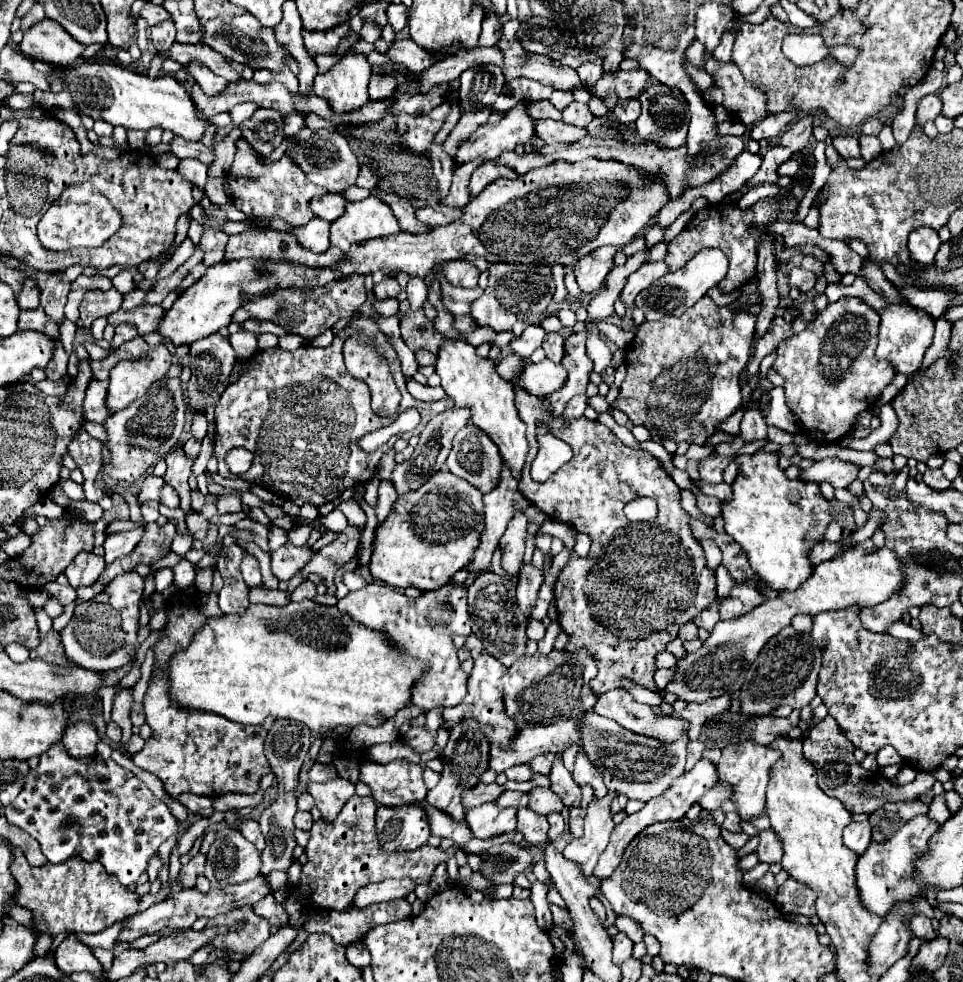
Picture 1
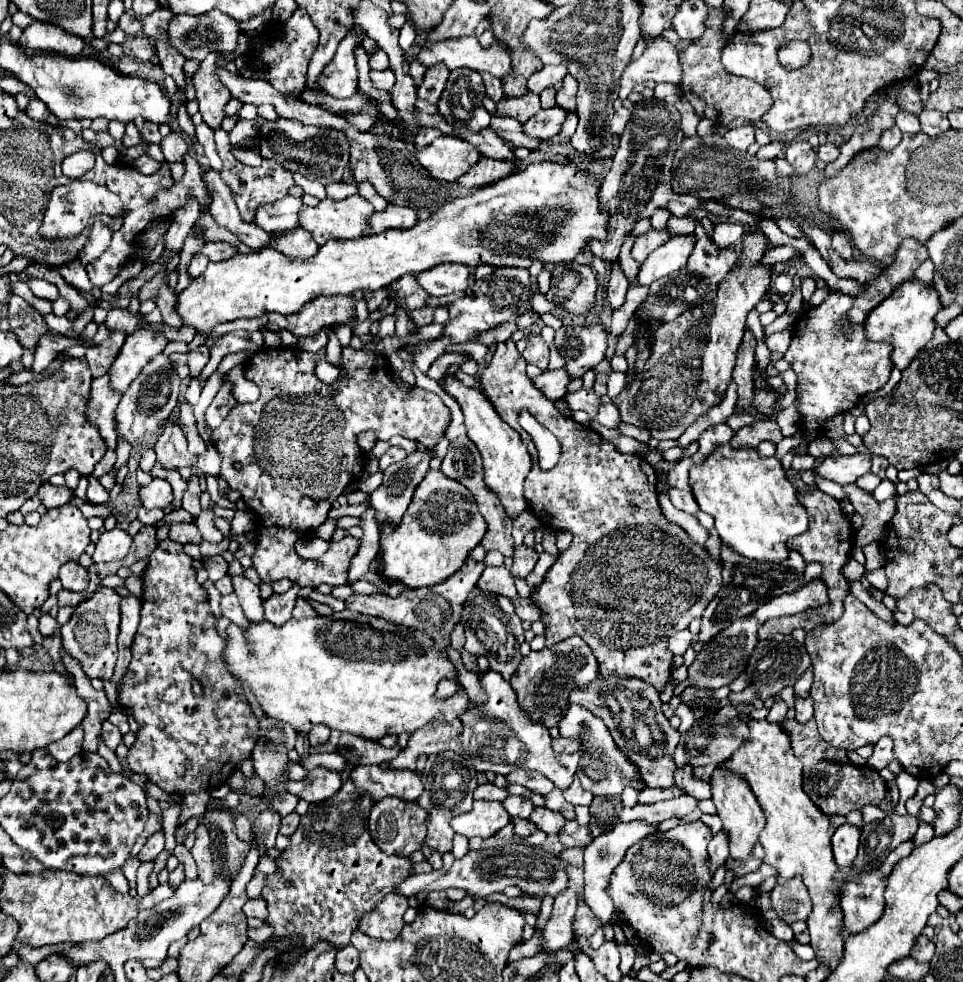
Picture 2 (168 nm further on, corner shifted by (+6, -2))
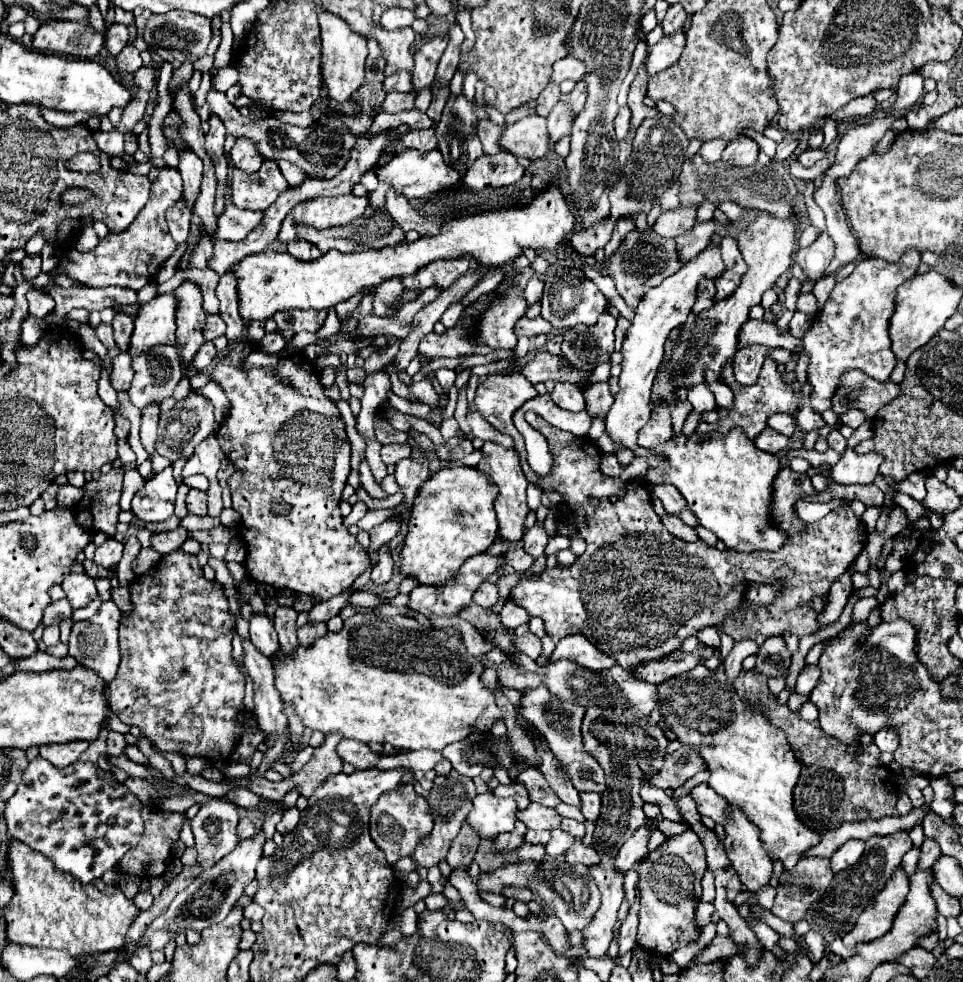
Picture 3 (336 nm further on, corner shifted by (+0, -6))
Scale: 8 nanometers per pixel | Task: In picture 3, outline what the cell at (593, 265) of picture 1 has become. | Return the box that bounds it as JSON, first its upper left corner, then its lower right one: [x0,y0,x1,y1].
[542,266,608,328]

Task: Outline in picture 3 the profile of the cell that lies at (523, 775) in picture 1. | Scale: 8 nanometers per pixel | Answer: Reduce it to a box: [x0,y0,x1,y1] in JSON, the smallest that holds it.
[518,768,560,808]

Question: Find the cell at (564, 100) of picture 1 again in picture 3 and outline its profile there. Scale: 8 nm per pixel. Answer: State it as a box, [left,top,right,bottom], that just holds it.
[536,82,560,118]

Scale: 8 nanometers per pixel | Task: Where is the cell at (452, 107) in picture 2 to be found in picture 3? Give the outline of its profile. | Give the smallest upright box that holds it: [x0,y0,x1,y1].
[434,96,482,174]

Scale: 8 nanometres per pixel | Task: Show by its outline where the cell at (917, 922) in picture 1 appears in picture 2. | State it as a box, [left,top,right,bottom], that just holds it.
[910,934,936,962]

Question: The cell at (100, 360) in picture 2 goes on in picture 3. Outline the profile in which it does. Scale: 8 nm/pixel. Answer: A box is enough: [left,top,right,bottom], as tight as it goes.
[112,312,134,352]

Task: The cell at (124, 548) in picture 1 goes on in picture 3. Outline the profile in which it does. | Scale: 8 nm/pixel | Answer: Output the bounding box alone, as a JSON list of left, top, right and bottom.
[94,538,124,568]

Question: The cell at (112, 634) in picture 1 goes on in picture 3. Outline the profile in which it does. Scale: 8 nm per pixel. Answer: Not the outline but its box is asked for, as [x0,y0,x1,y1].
[70,600,120,682]

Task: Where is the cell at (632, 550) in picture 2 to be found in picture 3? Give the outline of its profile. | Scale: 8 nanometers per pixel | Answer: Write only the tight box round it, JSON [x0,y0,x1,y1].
[474,372,866,670]

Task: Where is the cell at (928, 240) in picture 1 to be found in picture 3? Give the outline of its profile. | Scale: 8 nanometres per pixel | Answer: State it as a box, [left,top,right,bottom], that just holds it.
[804,250,920,412]

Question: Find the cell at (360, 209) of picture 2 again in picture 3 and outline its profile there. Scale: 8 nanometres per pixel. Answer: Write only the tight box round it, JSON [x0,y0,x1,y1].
[278,194,368,242]

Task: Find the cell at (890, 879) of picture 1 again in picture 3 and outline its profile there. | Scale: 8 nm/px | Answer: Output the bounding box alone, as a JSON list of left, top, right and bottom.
[842,868,908,948]

